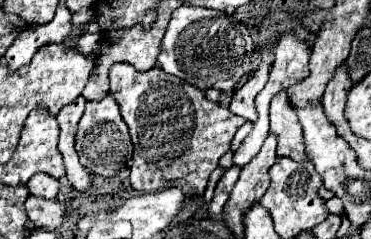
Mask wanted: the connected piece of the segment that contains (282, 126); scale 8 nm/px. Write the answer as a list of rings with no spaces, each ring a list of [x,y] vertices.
[[[285,92],[275,96],[271,102],[271,132],[279,136],[279,156],[289,156],[297,162],[309,160],[309,156],[305,154],[303,128],[299,124],[295,110],[289,106]]]

